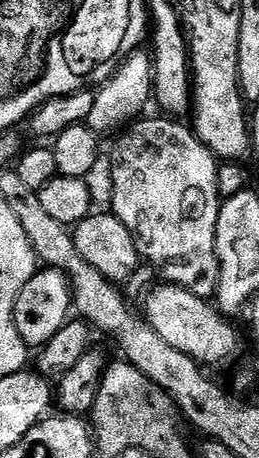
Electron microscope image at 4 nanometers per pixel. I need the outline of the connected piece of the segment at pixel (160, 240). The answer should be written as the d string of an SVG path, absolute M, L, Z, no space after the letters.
M174 118L146 119L129 125L113 141L114 153L108 156L114 191L112 211L120 218L120 222L124 222L124 226L128 226L139 257L157 269L165 283L175 284L201 300L209 301L218 291L216 226L220 197L216 178L219 161L208 150L208 146L200 142L193 127L186 125L185 128L182 122Z

